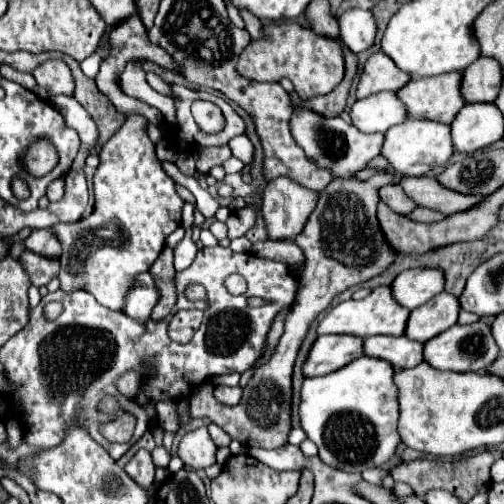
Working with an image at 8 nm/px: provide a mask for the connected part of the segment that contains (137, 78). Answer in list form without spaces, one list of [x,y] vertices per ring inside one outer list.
[[[129,61],[125,65],[123,75],[121,75],[121,87],[123,87],[123,91],[129,97],[133,97],[133,99],[139,99],[139,101],[143,101],[147,105],[157,107],[167,121],[173,121],[173,101],[167,95],[161,95],[161,93],[153,91],[147,85],[147,81],[145,81],[143,75],[145,75],[145,71],[143,71],[141,63],[139,61]]]

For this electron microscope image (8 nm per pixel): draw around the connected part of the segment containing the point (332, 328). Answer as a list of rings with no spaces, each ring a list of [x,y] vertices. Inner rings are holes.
[[[379,285],[375,287],[365,299],[355,301],[343,301],[337,307],[333,307],[319,323],[317,333],[319,335],[329,335],[329,333],[349,333],[349,335],[359,335],[359,337],[371,337],[371,335],[403,335],[409,319],[409,309],[399,305],[393,299],[391,287],[389,285]]]

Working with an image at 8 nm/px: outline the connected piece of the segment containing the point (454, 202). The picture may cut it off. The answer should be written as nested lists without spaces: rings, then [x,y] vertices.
[[[405,177],[401,187],[419,207],[429,207],[441,211],[443,215],[467,211],[485,199],[481,195],[461,195],[451,191],[443,187],[435,177]]]

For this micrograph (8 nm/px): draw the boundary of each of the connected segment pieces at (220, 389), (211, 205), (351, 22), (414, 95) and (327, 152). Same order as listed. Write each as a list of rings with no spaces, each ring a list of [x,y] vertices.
[[[217,385],[213,391],[215,399],[223,405],[237,405],[241,401],[241,387],[227,387],[227,385]]]
[[[159,161],[159,165],[163,167],[163,171],[165,171],[177,185],[181,185],[181,187],[185,187],[185,189],[189,189],[189,191],[193,193],[193,197],[195,197],[195,201],[197,201],[197,209],[199,209],[205,217],[213,217],[213,215],[217,213],[219,201],[217,201],[215,197],[211,197],[193,177],[183,175],[183,173],[177,169],[177,165],[171,163],[171,161]]]
[[[349,9],[341,15],[339,27],[341,27],[341,41],[353,53],[361,53],[373,47],[377,35],[377,21],[373,17],[373,11]]]
[[[461,71],[411,79],[397,97],[407,105],[409,117],[451,123],[459,109],[465,105],[461,95]]]
[[[313,111],[293,113],[291,131],[297,143],[303,147],[307,159],[315,159],[319,167],[329,167],[337,179],[353,179],[357,171],[365,169],[367,163],[381,153],[385,141],[385,133],[363,133],[345,123],[341,117],[323,119],[321,115],[313,115]]]

